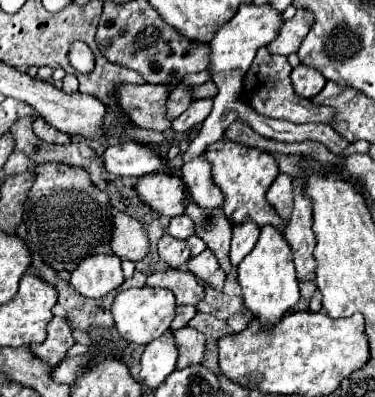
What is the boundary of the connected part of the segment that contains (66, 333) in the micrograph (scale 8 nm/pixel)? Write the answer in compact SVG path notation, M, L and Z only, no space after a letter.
M54 318L48 324L48 336L42 344L32 344L30 352L46 362L46 364L58 364L62 358L66 358L68 350L74 346L74 338L72 338L72 328L68 326L66 318Z

